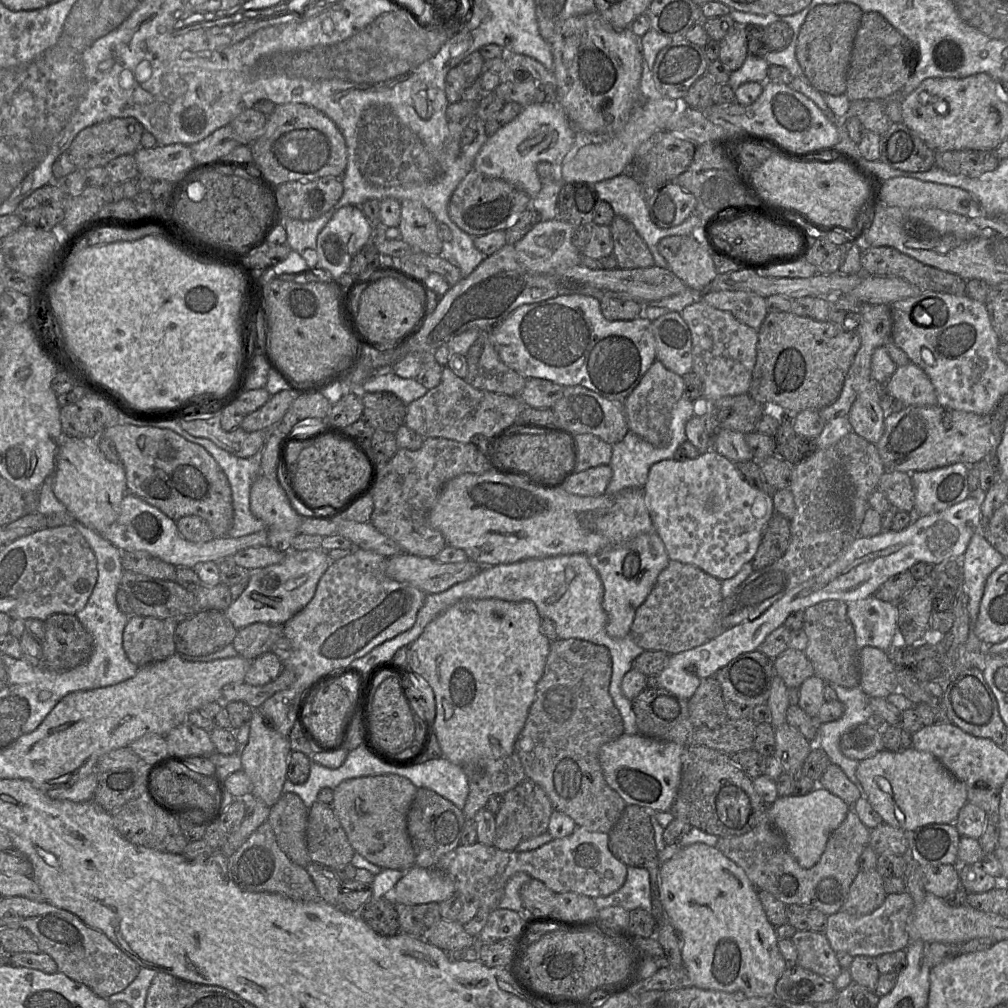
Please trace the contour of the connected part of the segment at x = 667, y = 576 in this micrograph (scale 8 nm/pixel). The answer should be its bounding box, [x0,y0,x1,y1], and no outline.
[629,560,726,655]

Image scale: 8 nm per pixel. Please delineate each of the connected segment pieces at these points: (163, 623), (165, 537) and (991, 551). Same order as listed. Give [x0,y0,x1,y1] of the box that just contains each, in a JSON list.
[[122,616,176,668],[100,493,268,568],[960,521,1004,623]]

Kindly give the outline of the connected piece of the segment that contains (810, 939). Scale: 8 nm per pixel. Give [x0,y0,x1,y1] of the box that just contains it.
[791,930,841,982]

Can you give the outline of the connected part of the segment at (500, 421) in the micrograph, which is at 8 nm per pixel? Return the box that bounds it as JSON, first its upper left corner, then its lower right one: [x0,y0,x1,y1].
[405,366,528,443]

